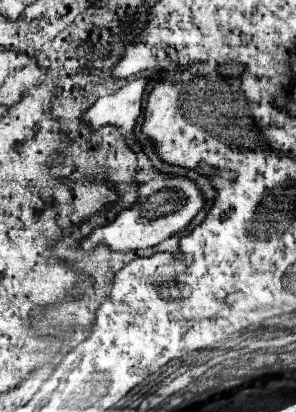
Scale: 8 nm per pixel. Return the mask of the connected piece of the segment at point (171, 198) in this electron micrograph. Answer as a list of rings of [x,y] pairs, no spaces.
[[[138,150],[138,166],[140,166],[138,202],[130,210],[120,212],[116,216],[116,220],[112,220],[110,224],[96,228],[88,238],[84,238],[80,242],[80,248],[92,250],[98,244],[108,246],[110,250],[132,250],[132,252],[140,250],[140,248],[150,248],[150,246],[156,246],[156,244],[164,242],[166,238],[182,232],[194,220],[194,216],[204,208],[202,190],[190,178],[166,176],[166,174],[158,172],[142,150]]]

